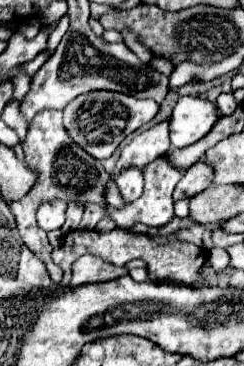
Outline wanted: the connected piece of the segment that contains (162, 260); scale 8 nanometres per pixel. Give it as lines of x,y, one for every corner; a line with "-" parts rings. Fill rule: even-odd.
115,227
109,233
97,233
97,231
83,231
83,233
69,233
63,237
63,245
59,249
53,249
53,261
65,271
63,281
69,283
71,281
71,267
73,263
83,257
83,255
95,255
103,261
109,261
111,265
123,267
125,263
129,263
131,259
143,259
149,267
149,277
153,281
173,281
173,283
183,283
183,285
191,285
191,283
203,283
201,277
201,267
207,261
207,251
203,247
197,247
195,243
187,243
187,241
171,241
171,243
155,243
153,235
149,233
133,233
121,227

